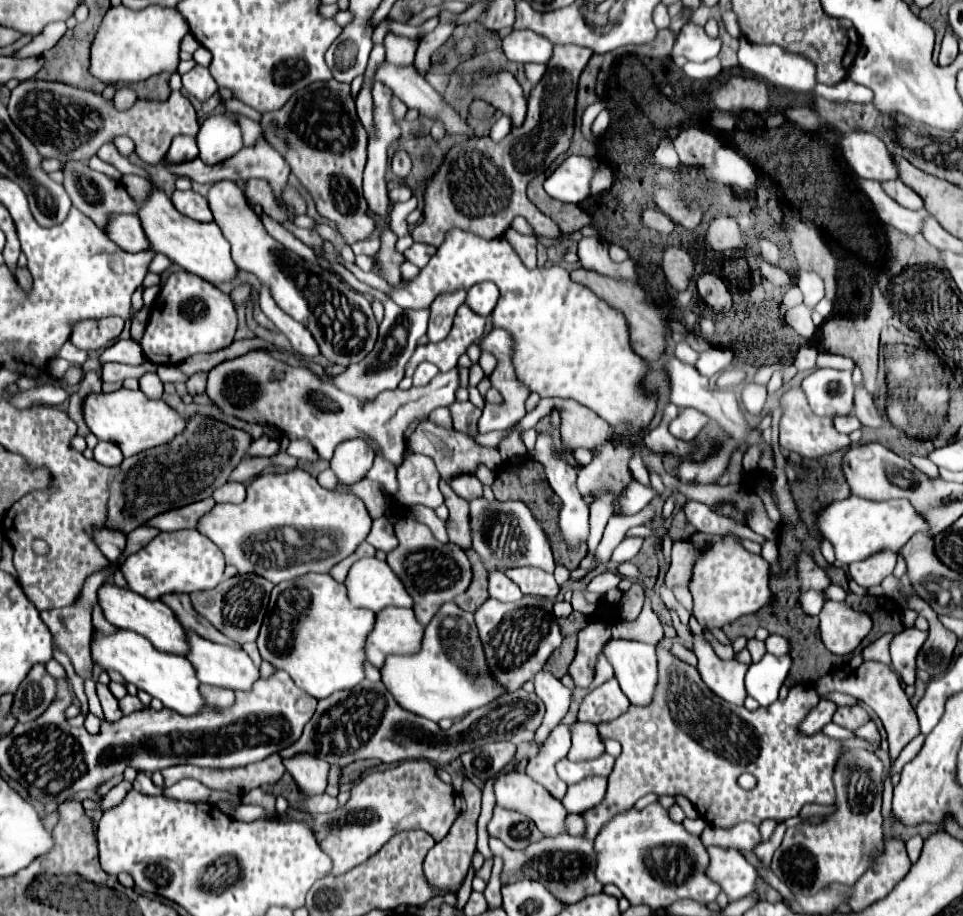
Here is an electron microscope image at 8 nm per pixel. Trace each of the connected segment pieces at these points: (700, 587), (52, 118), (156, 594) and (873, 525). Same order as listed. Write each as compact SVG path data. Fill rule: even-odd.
M725 535L723 543L709 547L695 563L691 579L693 615L703 627L723 627L741 615L757 613L769 599L770 564L761 557L745 551L733 535Z
M31 79L19 83L11 91L7 111L13 123L33 141L33 145L37 145L43 157L81 163L87 163L103 143L109 143L119 135L127 135L133 139L139 159L147 165L155 165L163 161L175 135L195 137L199 131L195 109L181 91L173 91L167 101L139 99L127 111L117 111L113 99L105 99L101 93L75 89L65 83Z
M181 529L175 533L159 533L147 547L141 551L129 555L121 567L129 589L147 597L147 599L159 599L165 593L181 591L201 591L201 589L213 589L223 581L225 571L225 557L221 555L221 549L193 529Z
M847 497L843 501L831 503L827 509L819 515L819 529L823 531L825 539L833 543L835 557L839 563L849 565L857 563L861 559L867 559L869 555L875 555L877 551L893 551L897 553L915 531L927 529L921 515L917 515L907 499L891 499L891 501L869 501L861 497Z

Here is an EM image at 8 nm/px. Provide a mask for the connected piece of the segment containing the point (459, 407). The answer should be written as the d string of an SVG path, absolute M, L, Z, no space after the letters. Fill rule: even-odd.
M453 403L449 405L449 411L451 411L453 427L461 433L473 431L481 417L481 409L477 409L473 403Z

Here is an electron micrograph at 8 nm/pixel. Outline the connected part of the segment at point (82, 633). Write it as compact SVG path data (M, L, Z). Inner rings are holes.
M93 573L87 581L85 587L81 591L81 599L71 605L71 607L63 607L63 609L51 609L51 611L41 611L41 619L43 623L49 627L53 641L71 657L71 663L77 671L79 677L89 679L91 677L91 655L89 655L89 645L91 645L91 635L93 635L93 625L91 625L91 605L97 601L97 591L99 587L105 583L107 573Z

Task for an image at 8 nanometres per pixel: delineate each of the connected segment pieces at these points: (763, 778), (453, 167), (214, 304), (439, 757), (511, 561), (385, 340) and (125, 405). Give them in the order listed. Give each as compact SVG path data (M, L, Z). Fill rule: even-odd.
M657 645L657 657L659 657L659 687L653 703L649 707L631 705L625 715L621 715L615 721L603 723L599 727L599 735L619 741L623 745L623 753L617 757L615 769L609 775L609 787L603 803L583 813L587 821L587 833L585 833L587 839L595 839L597 831L601 831L601 827L605 827L605 823L609 823L613 815L619 815L621 811L629 811L629 807L633 807L647 793L685 795L709 825L725 827L725 829L737 825L739 821L751 821L759 825L763 819L779 821L779 819L797 817L799 811L809 803L835 805L833 771L837 767L837 759L845 751L865 749L875 753L879 749L879 743L873 741L865 741L865 739L837 741L823 735L822 731L813 737L803 737L797 731L797 725L820 700L820 696L813 688L793 685L785 701L777 699L769 707L747 711L745 707L725 703L723 699L713 695L701 681L695 667L675 659L661 645ZM741 773L751 773L757 779L757 787L751 791L741 789L737 785L737 777Z
M555 45L555 55L547 63L549 71L529 95L525 123L519 129L511 129L499 145L489 137L475 137L465 139L447 153L439 173L427 185L425 221L411 231L415 243L439 247L445 241L447 231L455 227L483 239L501 239L517 215L523 215L529 221L537 239L557 241L557 235L561 235L557 225L527 199L525 189L527 183L539 175L541 165L553 163L571 145L579 75L591 55L593 51L585 47Z
M187 271L171 273L151 307L141 349L151 363L177 365L195 353L211 353L233 343L237 313L229 295Z
M367 679L361 681L357 687L333 693L331 697L321 699L319 703L321 705L311 717L311 723L305 725L305 731L299 741L279 753L283 759L289 759L299 753L311 753L317 757L327 755L327 763L339 767L361 759L379 759L381 763L427 759L435 765L447 765L483 743L509 741L521 729L535 731L541 725L545 713L545 705L535 693L517 689L501 695L493 703L473 711L461 721L455 721L449 731L443 731L437 723L413 715L411 711L405 711L393 699L393 695L389 695L383 683L373 683ZM333 703L337 703L337 711L331 715L329 705Z
M483 497L469 503L471 507L471 527L473 527L473 549L485 563L487 571L501 567L539 567L547 573L553 573L555 560L551 555L549 541L541 525L533 519L525 503L507 501L507 503L489 503Z
M379 295L385 305L385 319L379 325L379 339L375 343L375 349L357 365L349 365L349 369L335 377L335 385L351 395L357 395L359 399L373 399L385 389L397 389L399 381L405 377L405 365L411 359L417 341L427 333L429 325L429 307L421 311L413 309L401 309L385 295Z
M125 387L113 393L89 395L83 409L85 409L85 423L95 433L95 437L99 441L111 441L119 445L125 457L171 443L175 435L181 435L181 431L185 431L187 423L187 419L181 417L175 409L171 409L165 401L161 399L153 401L143 391L129 391Z

